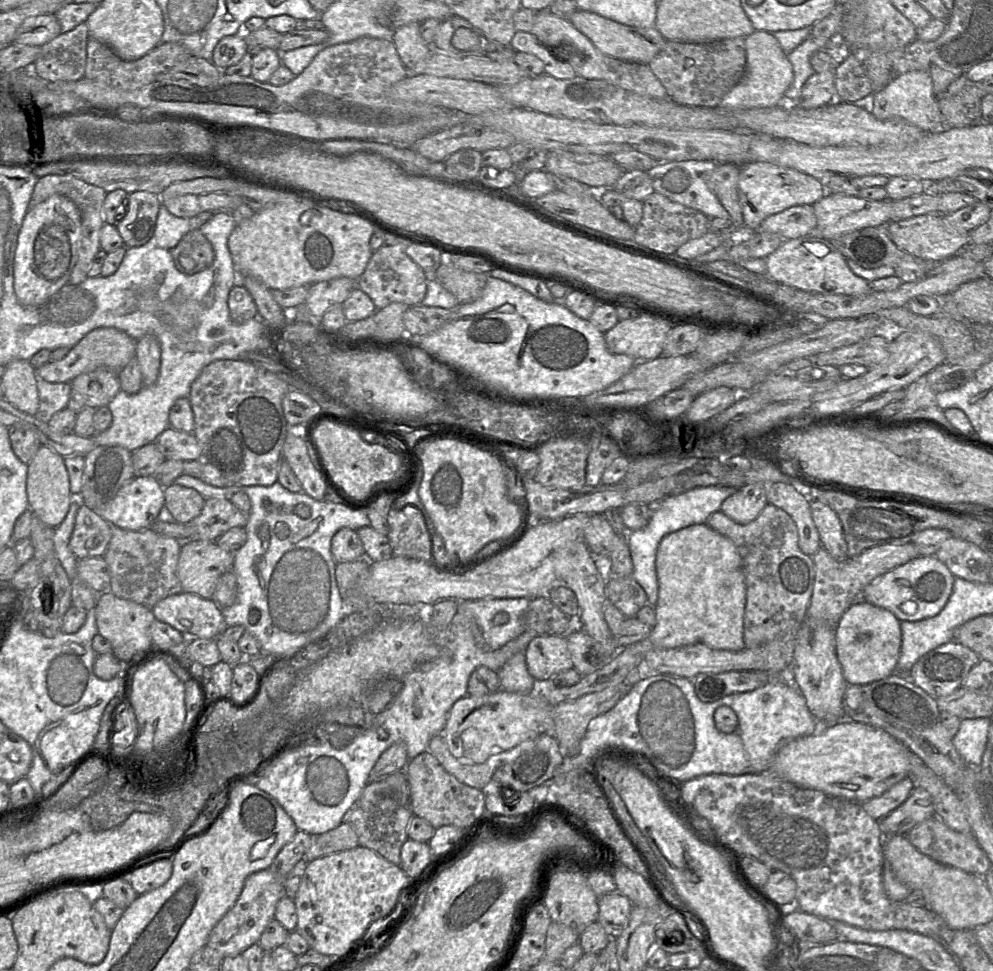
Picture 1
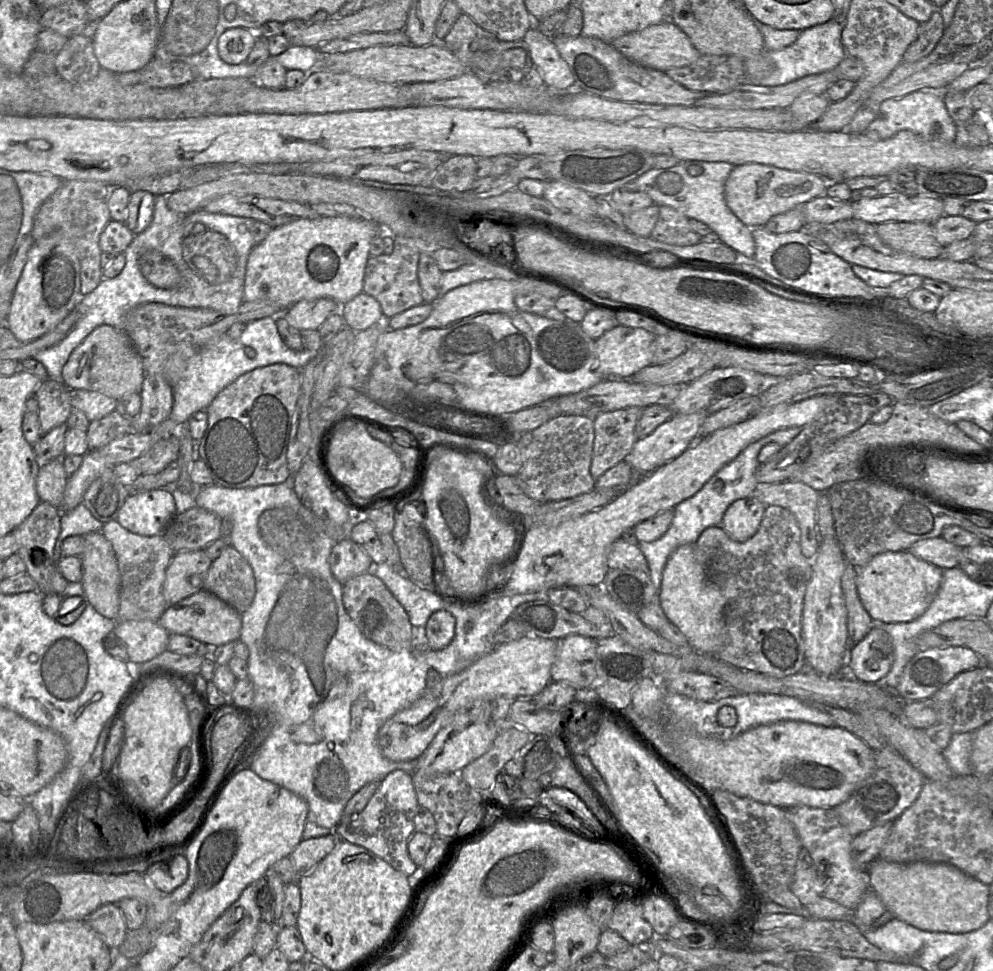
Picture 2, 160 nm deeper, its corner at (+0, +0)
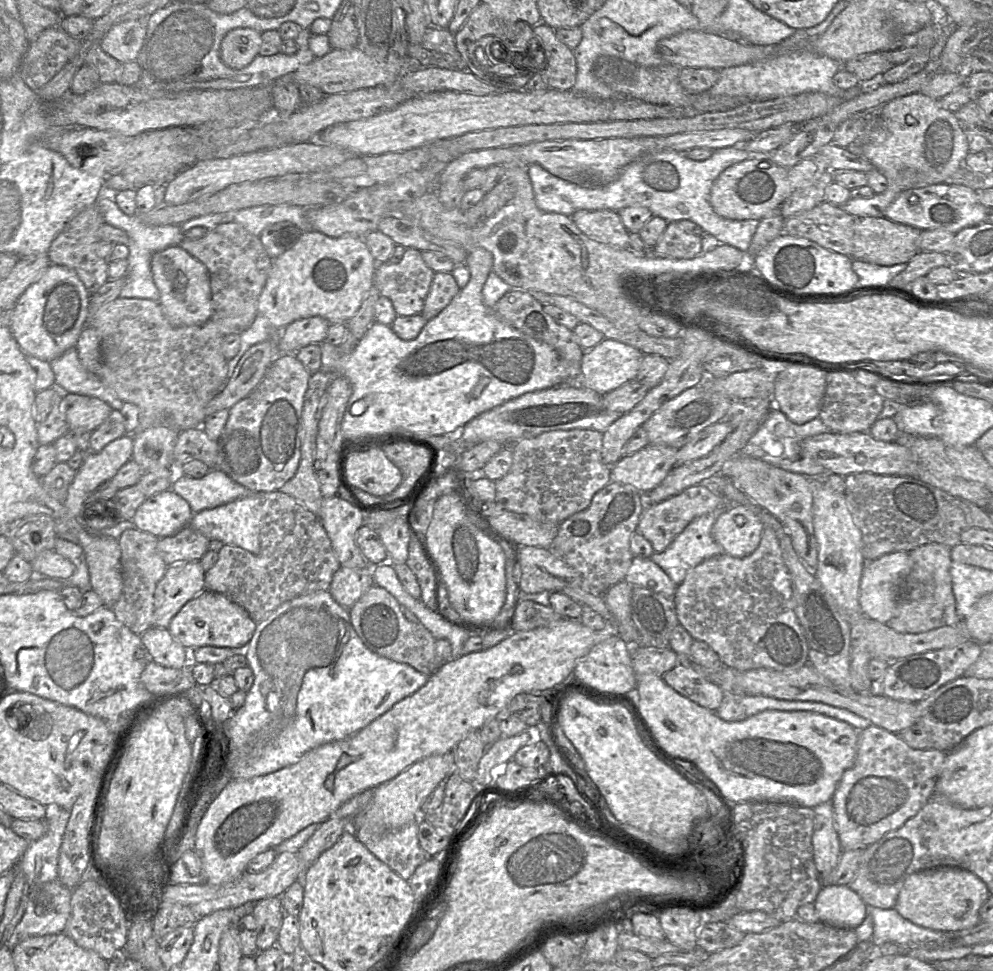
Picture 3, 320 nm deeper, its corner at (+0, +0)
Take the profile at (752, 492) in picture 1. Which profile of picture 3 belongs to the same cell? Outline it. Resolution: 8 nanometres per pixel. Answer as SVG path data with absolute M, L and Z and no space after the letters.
M736 504L720 513L711 534L724 554L743 558L759 546L763 528L755 510L745 504Z

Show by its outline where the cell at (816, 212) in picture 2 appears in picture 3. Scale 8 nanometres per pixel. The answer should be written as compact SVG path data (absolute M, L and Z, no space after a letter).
M922 93L896 98L880 108L877 127L874 127L870 141L863 146L862 154L862 157L871 162L887 179L887 189L883 193L874 194L871 198L849 199L840 207L843 211L855 217L883 217L887 207L901 192L944 183L947 178L964 165L968 154L967 139L955 113L941 108L936 100Z

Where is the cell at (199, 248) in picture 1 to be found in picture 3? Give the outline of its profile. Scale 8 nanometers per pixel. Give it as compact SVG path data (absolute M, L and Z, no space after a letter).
M226 222L207 230L199 239L182 239L179 247L199 260L206 268L211 291L211 320L224 335L241 334L249 328L258 315L258 300L272 268L273 259L269 257L260 241L236 222Z

